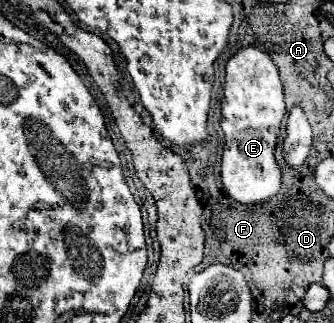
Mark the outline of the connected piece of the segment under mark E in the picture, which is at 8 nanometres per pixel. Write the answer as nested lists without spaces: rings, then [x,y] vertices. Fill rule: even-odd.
[[[255,47],[239,49],[225,65],[221,101],[221,129],[225,133],[221,183],[237,203],[263,203],[279,191],[281,169],[275,163],[275,145],[283,117],[283,85],[271,57]]]

